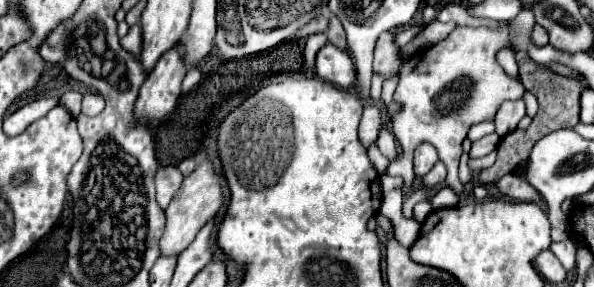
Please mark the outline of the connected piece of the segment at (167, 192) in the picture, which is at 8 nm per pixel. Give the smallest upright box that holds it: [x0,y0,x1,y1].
[156,166,180,208]

